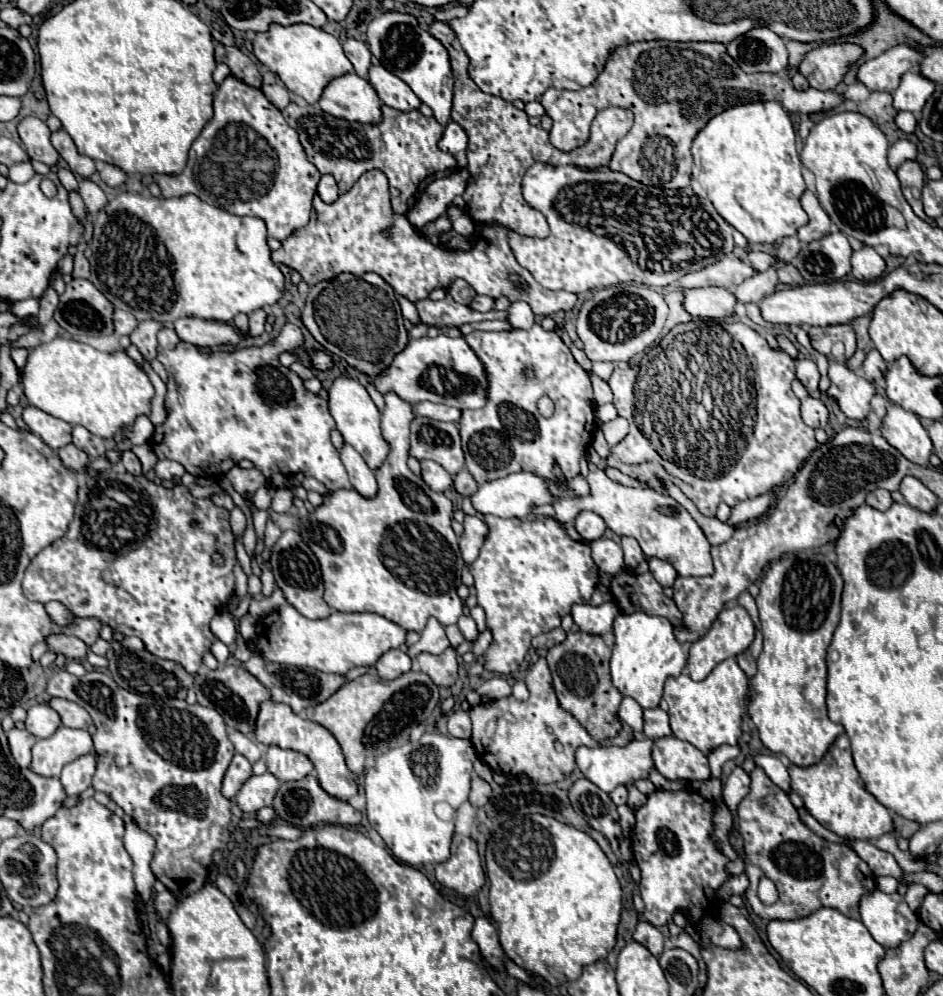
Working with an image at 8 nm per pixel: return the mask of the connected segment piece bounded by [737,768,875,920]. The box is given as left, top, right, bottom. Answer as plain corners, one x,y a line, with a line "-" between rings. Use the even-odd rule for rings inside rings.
755,768
751,772
751,790
741,800
737,812
739,832
745,838
745,874
751,880
747,900
755,914
765,920
797,920
827,906
839,910
849,918
859,918
859,898
875,888
873,872
849,846
833,844
813,834
799,820
799,814
789,796
779,790
767,778
767,774
763,774
763,770
-
761,876
777,882
775,886
779,900
771,906
765,906
757,898
757,884

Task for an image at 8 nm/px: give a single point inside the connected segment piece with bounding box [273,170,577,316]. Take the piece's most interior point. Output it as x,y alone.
347,235

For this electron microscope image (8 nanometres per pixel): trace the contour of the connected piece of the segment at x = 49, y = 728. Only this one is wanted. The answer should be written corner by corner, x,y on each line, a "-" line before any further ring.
37,704
27,710
25,726
37,738
49,738
61,726
61,718
49,704

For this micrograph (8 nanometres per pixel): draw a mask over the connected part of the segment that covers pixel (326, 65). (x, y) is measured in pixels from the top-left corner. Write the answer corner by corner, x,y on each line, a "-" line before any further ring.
293,24
293,26
269,26
267,32
259,32
253,40
253,54
255,58
275,72
283,84
297,96
301,96
307,104
317,104
325,86
343,74
353,72
353,64
343,54
339,40
321,28
307,26
307,24

